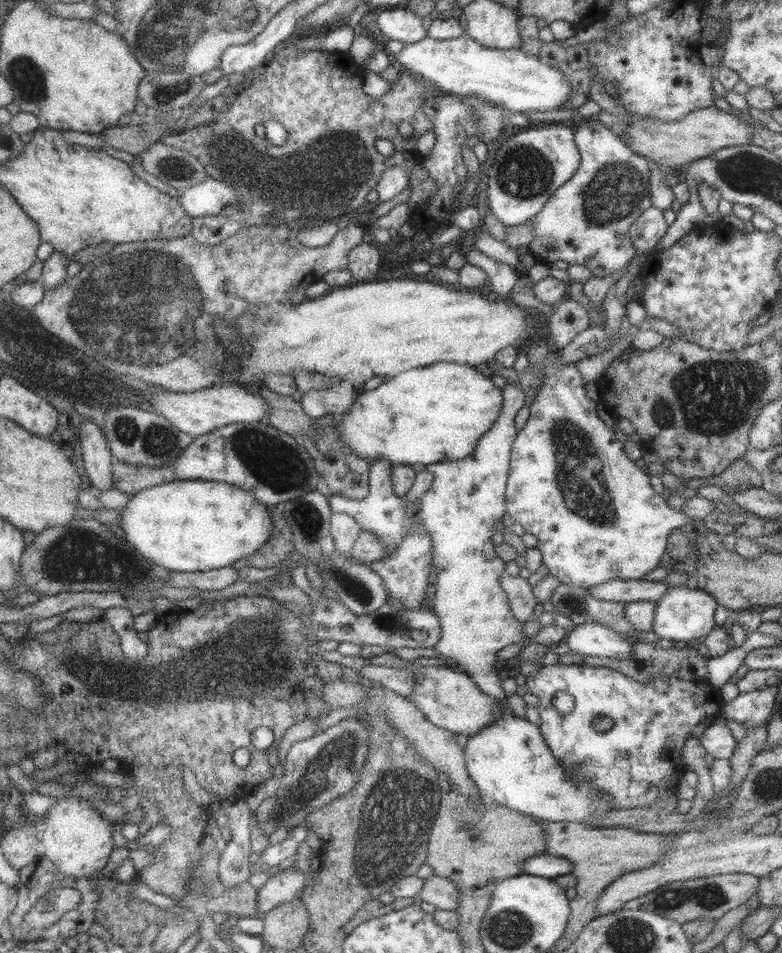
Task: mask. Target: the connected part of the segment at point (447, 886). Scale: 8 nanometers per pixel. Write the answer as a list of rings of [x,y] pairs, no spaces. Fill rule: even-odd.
[[[431,875],[423,878],[424,883],[416,896],[417,901],[432,904],[435,909],[455,911],[460,903],[460,892],[451,880]]]

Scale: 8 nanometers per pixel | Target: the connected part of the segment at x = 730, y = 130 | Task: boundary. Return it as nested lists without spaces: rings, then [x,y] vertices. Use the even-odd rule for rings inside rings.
[[[713,105],[709,108],[691,110],[677,120],[639,118],[638,121],[623,126],[626,134],[624,143],[631,153],[645,157],[650,165],[675,168],[710,156],[720,148],[749,143],[751,125],[753,123],[740,120],[740,117],[728,114]]]

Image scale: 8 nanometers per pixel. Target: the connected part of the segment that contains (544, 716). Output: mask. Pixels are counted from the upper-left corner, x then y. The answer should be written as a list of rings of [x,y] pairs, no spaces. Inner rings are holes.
[[[542,665],[539,667],[538,671],[535,671],[530,677],[526,678],[525,686],[527,688],[526,692],[529,694],[534,694],[538,698],[538,715],[539,715],[539,726],[538,729],[542,734],[545,744],[549,747],[549,750],[553,753],[553,756],[563,765],[563,768],[570,774],[571,782],[575,786],[589,786],[595,790],[595,794],[599,792],[601,795],[605,795],[610,802],[613,809],[626,809],[635,807],[646,807],[649,806],[653,801],[657,799],[664,799],[660,794],[667,793],[668,790],[674,792],[677,790],[678,785],[683,781],[683,774],[686,771],[685,766],[681,762],[681,747],[683,742],[689,737],[689,731],[695,724],[699,722],[709,723],[721,714],[722,706],[725,702],[722,701],[719,688],[714,688],[713,686],[699,681],[694,680],[679,680],[674,676],[654,676],[654,678],[647,679],[646,682],[637,682],[636,680],[630,680],[626,676],[623,676],[620,672],[613,670],[612,668],[607,668],[603,666],[591,666],[591,665]],[[555,692],[567,692],[574,698],[574,707],[569,713],[557,713],[557,710],[553,705],[551,705],[551,698]],[[595,715],[605,715],[612,720],[612,727],[605,731],[604,733],[597,732],[593,730],[591,726],[591,719]]]

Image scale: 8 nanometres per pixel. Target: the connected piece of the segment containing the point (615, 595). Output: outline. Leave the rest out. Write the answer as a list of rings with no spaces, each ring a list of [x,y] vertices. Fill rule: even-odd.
[[[614,579],[597,587],[587,589],[588,595],[613,602],[651,601],[657,602],[666,592],[667,584],[664,581],[651,580],[618,580]]]

